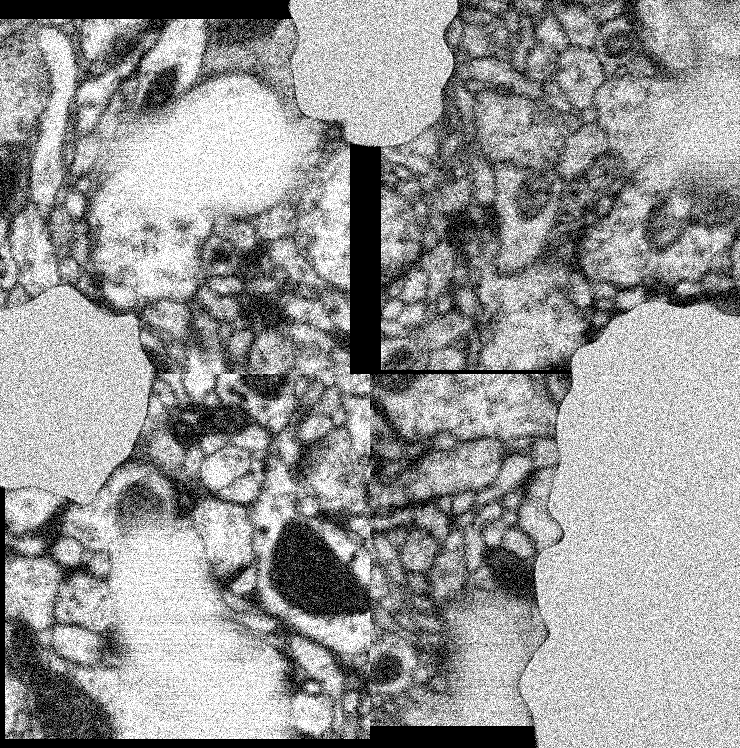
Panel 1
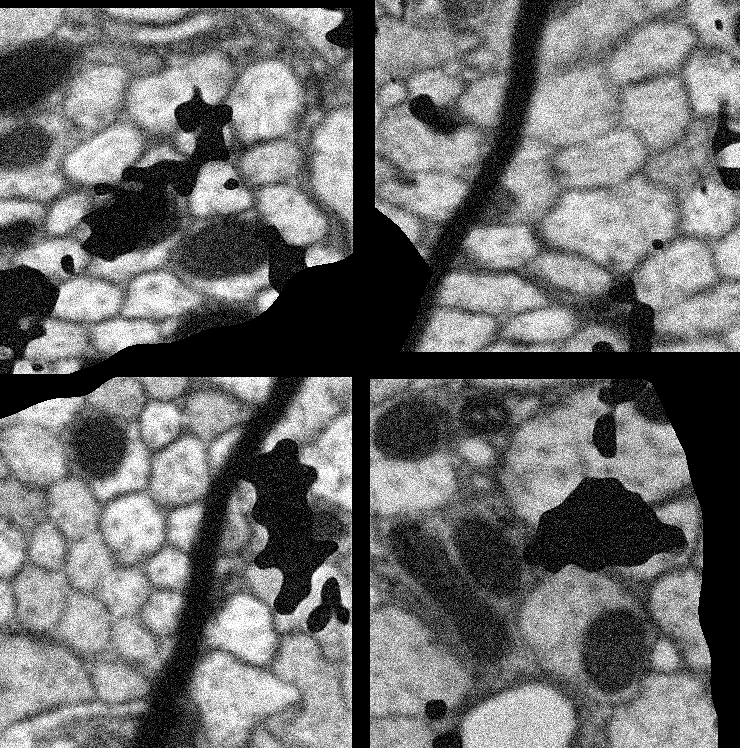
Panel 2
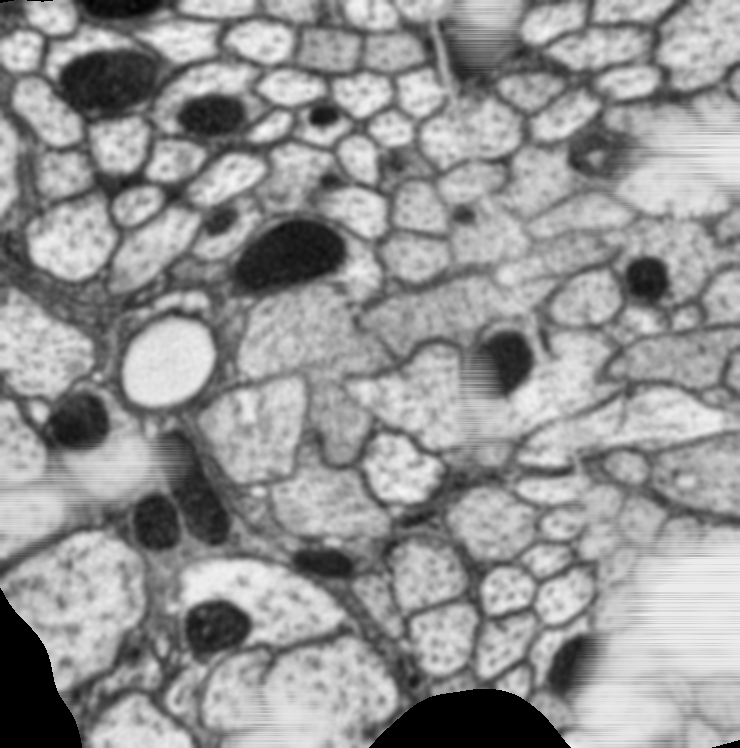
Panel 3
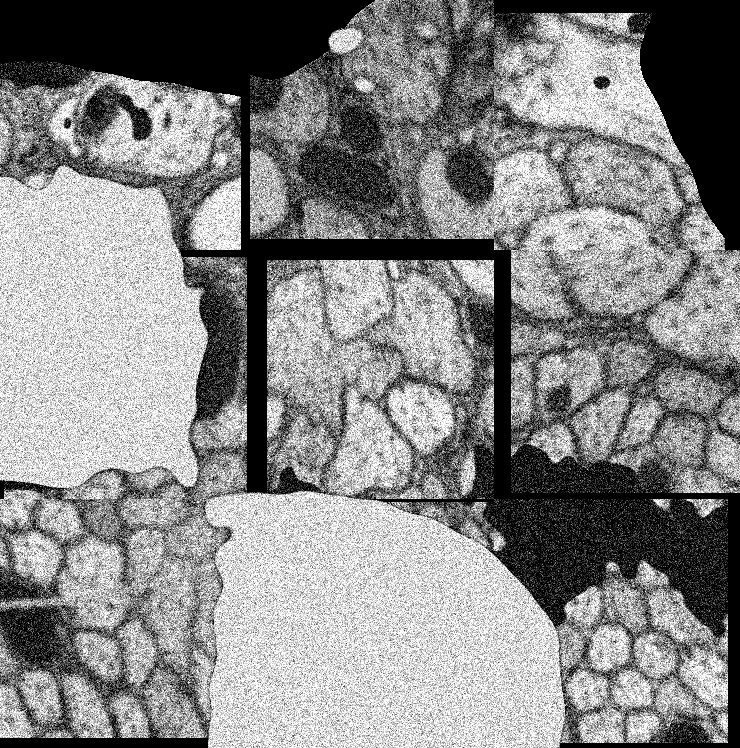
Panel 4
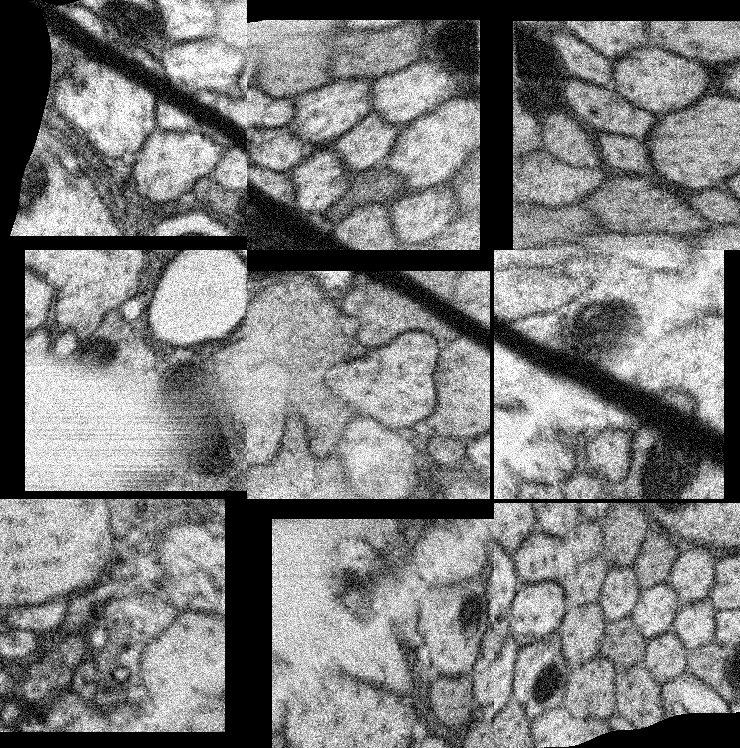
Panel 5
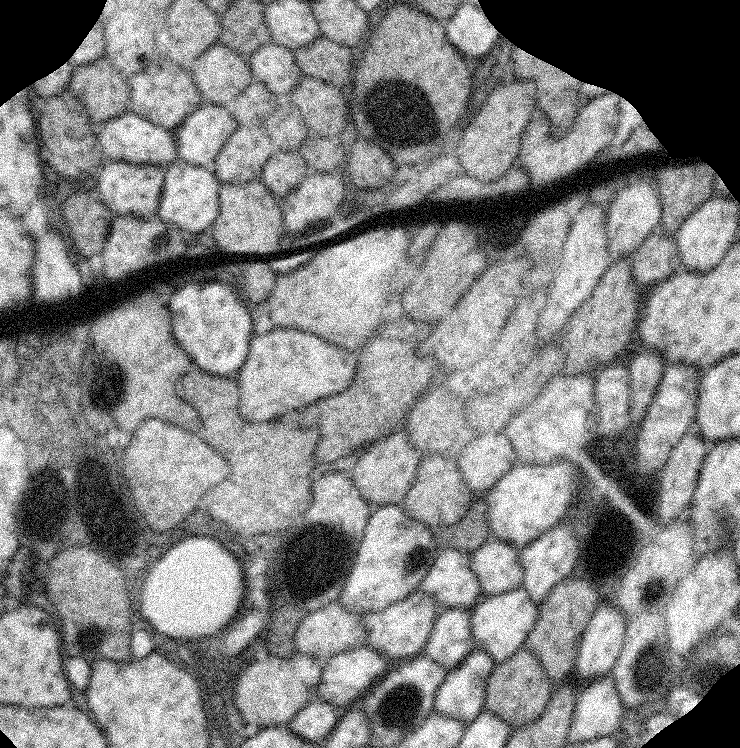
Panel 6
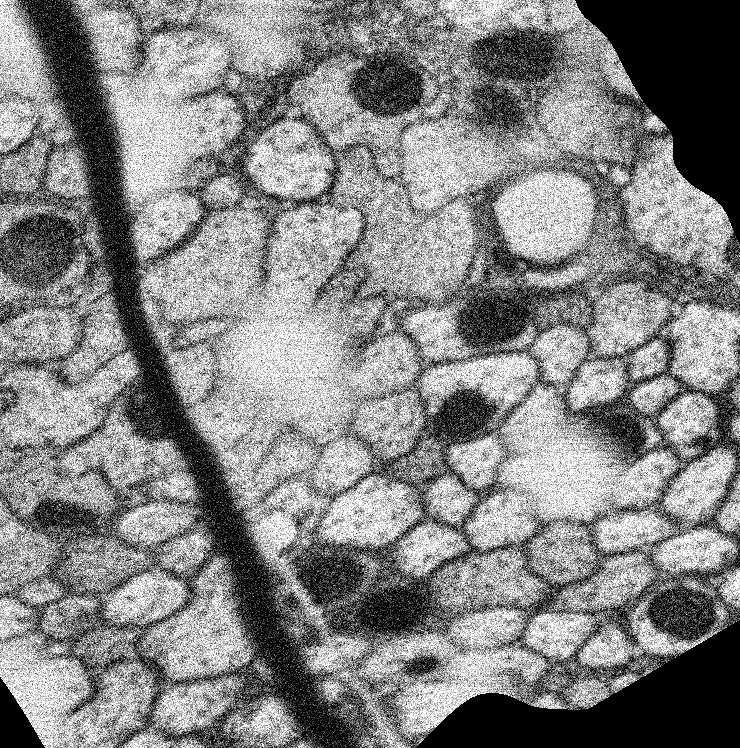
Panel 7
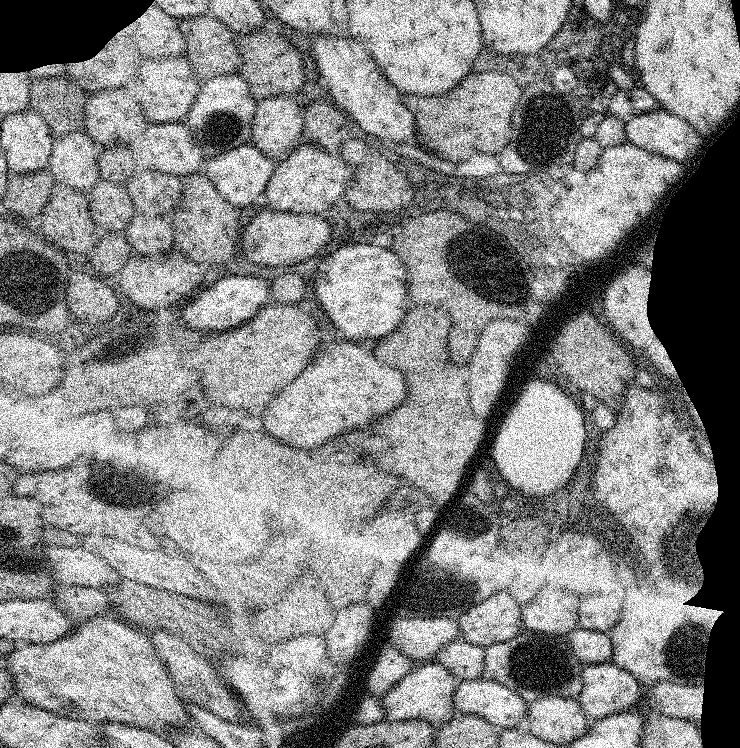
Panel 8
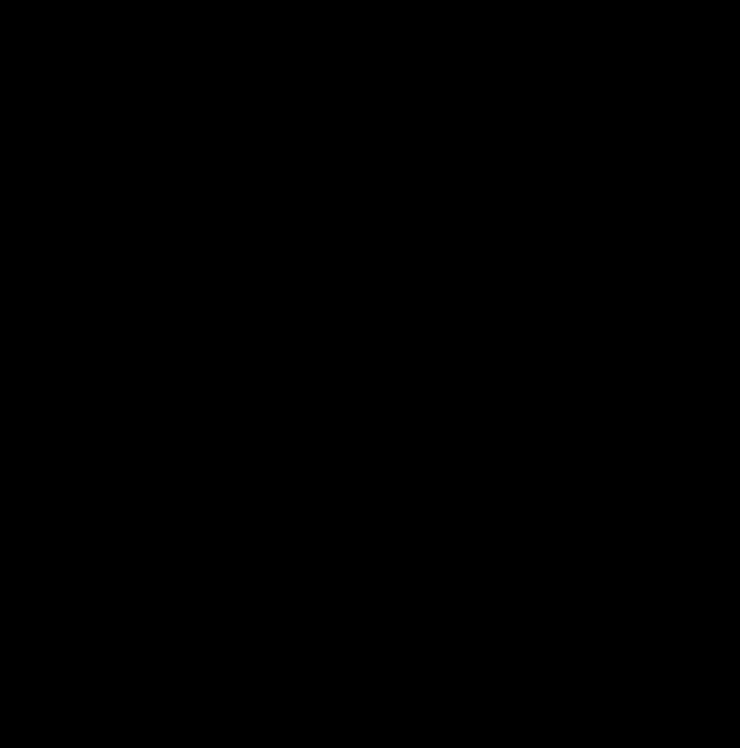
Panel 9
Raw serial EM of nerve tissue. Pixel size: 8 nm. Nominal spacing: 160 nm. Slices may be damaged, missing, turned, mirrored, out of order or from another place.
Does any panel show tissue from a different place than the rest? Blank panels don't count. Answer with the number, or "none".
1

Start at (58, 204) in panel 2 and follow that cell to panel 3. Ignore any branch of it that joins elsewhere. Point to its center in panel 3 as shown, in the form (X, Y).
(276, 127)

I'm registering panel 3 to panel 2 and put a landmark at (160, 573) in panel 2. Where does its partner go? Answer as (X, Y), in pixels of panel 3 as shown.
(551, 554)

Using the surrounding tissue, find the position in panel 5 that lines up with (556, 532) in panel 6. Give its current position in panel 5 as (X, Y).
(420, 99)

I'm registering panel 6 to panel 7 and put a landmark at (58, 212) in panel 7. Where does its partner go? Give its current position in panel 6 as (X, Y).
(362, 108)

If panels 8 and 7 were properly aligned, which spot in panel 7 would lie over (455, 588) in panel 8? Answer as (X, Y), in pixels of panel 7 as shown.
(503, 396)

